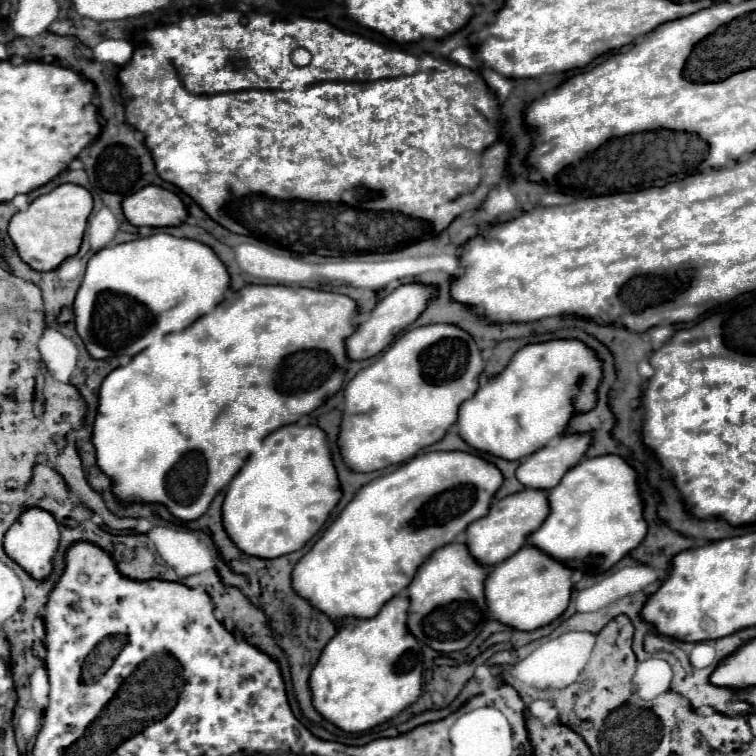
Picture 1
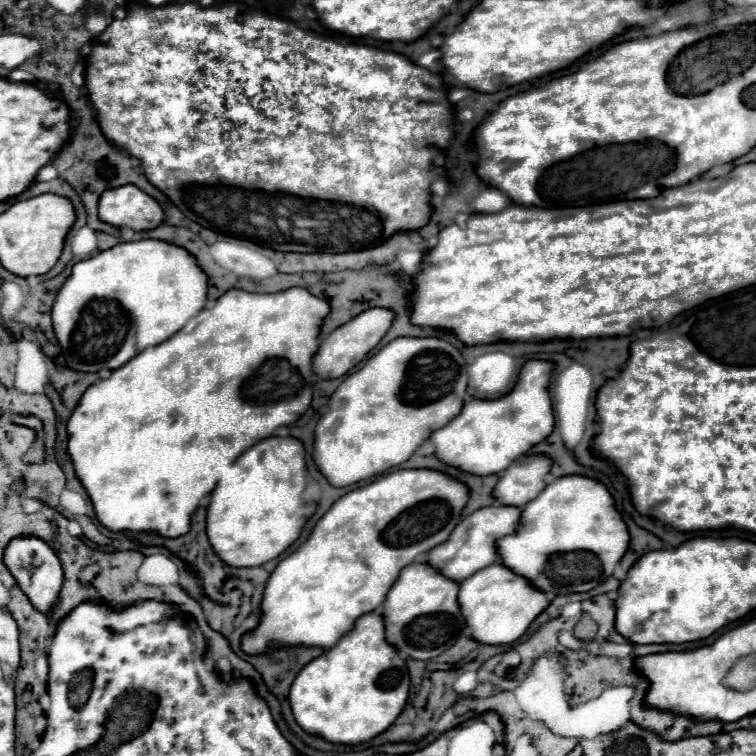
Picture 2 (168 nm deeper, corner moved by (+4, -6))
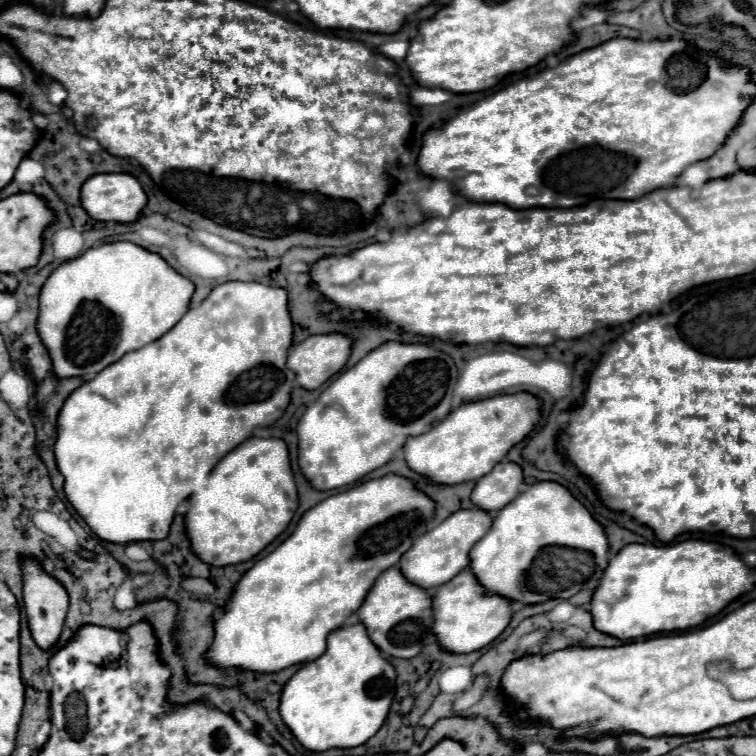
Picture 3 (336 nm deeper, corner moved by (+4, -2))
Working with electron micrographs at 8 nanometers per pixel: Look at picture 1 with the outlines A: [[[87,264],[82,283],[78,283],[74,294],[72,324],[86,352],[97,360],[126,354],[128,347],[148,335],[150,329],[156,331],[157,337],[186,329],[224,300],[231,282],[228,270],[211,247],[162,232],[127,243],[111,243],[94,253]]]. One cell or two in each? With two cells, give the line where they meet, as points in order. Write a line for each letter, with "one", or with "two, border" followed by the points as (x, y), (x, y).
A: one

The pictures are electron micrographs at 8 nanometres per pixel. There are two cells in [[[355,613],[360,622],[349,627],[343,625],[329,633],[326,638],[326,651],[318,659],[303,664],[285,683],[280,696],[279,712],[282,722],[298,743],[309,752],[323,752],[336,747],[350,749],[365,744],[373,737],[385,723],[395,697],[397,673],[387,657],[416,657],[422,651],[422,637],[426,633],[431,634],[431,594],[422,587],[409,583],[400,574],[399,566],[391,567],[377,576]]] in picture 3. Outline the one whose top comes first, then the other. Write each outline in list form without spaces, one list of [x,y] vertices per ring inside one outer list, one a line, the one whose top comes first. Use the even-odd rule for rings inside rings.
[[[399,566],[391,567],[377,576],[355,613],[370,641],[386,657],[402,659],[416,657],[422,651],[422,637],[426,633],[431,634],[433,622],[431,594],[422,587],[409,583],[404,575],[400,574]]]
[[[359,623],[341,626],[326,638],[326,651],[298,669],[280,696],[282,722],[309,752],[365,744],[387,719],[395,697],[396,670]]]

